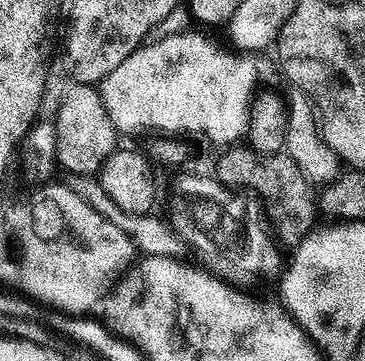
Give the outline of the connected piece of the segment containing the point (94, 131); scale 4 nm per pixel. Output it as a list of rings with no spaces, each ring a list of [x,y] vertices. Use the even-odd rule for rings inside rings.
[[[76,82],[70,86],[59,103],[59,112],[53,115],[57,129],[54,162],[63,166],[67,175],[95,175],[117,149],[117,132],[98,86]]]

